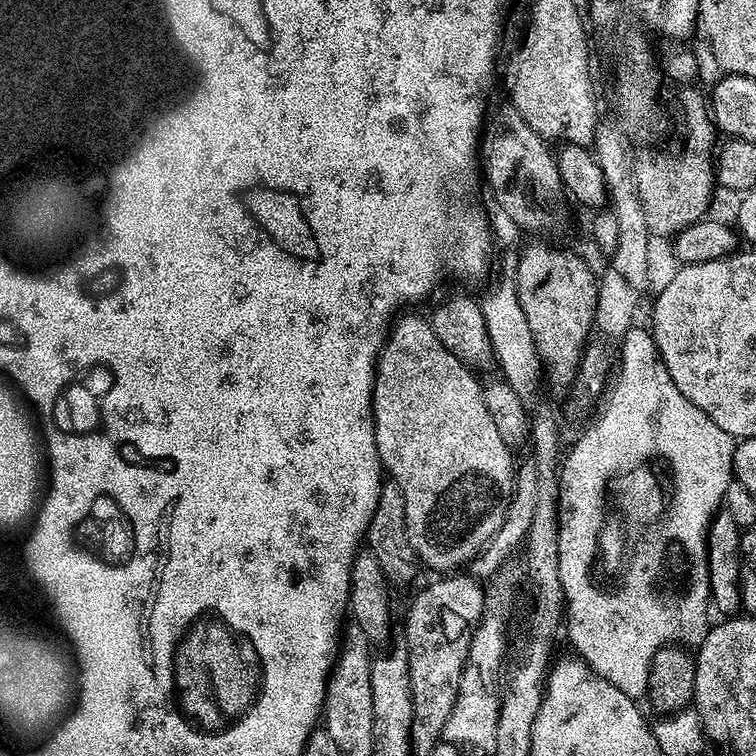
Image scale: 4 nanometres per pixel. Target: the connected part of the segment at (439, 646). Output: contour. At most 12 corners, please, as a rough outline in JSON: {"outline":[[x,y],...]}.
{"outline":[[436,578],[408,608],[412,746],[441,743],[486,593]]}

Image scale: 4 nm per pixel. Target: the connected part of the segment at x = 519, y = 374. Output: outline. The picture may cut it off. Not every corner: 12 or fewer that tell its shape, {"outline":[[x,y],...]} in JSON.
{"outline":[[515,287],[480,305],[502,378],[529,401],[542,365]]}

